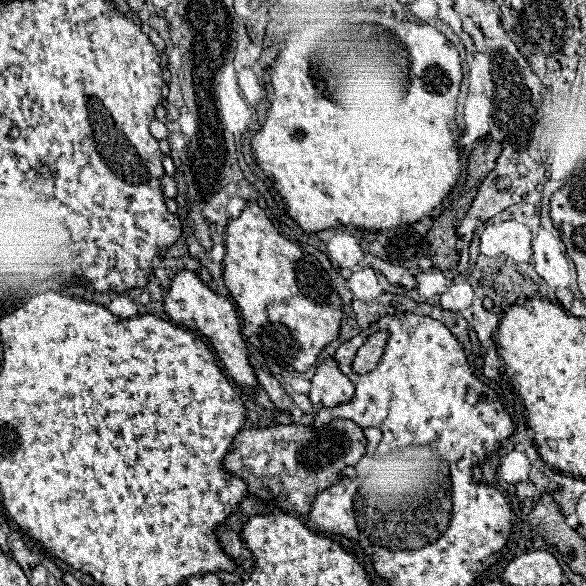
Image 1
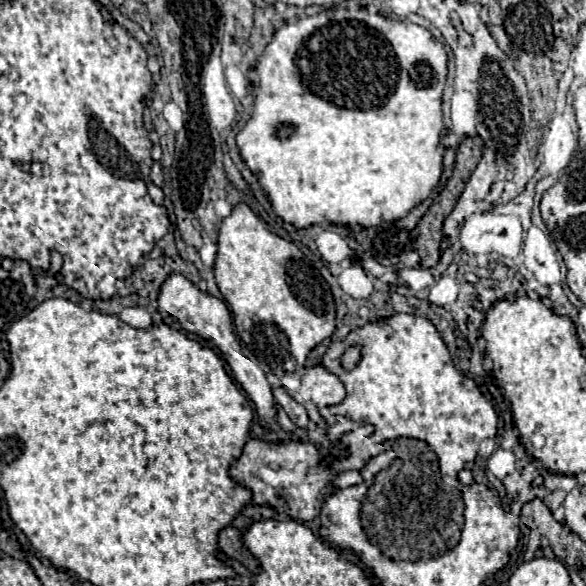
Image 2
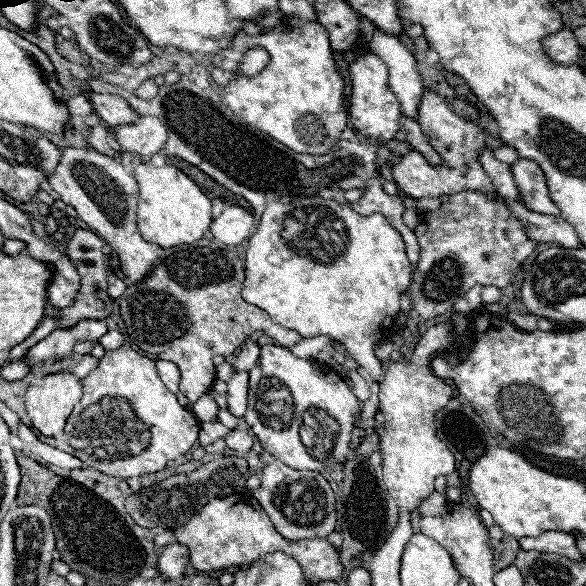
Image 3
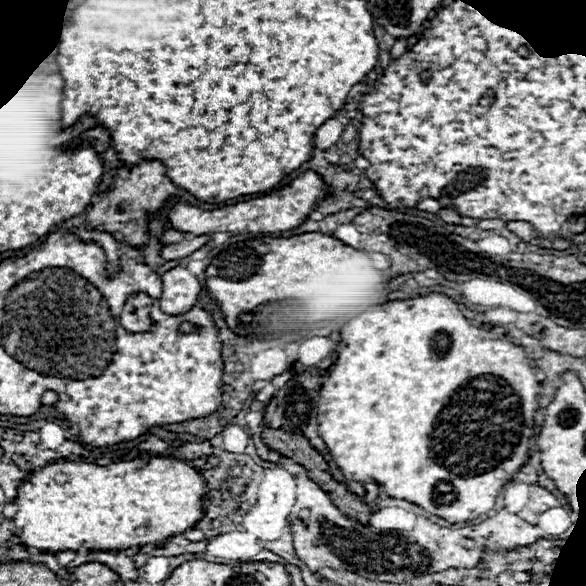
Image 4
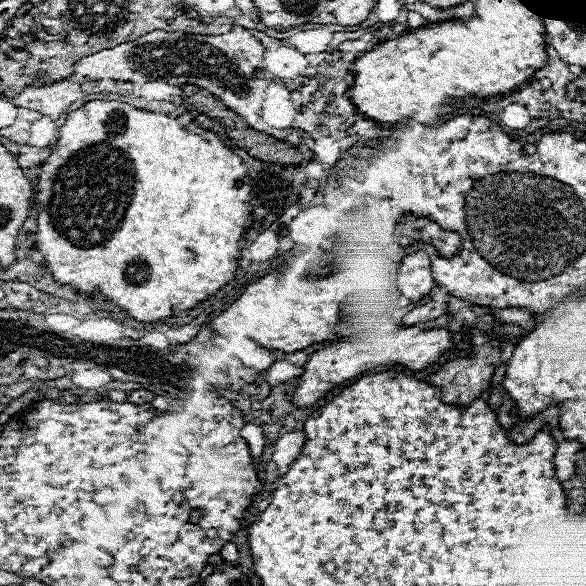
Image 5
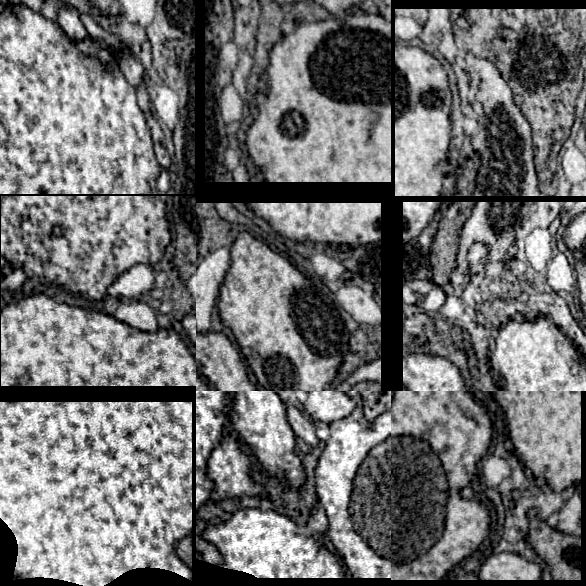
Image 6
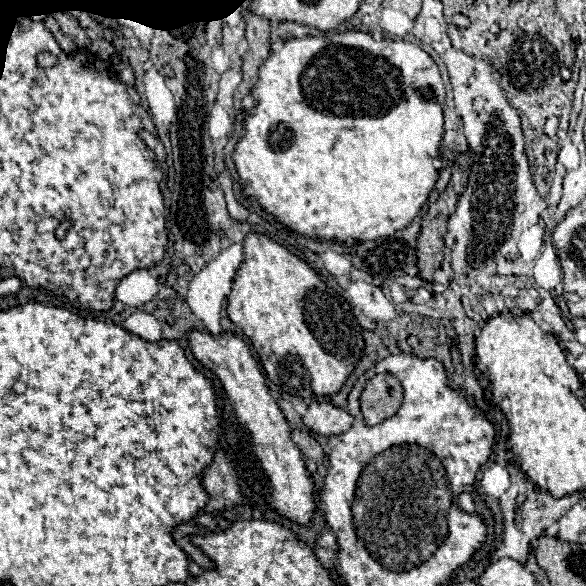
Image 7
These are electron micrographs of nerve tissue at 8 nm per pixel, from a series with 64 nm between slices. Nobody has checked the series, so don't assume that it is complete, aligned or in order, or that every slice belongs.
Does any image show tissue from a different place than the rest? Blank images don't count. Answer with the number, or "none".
3

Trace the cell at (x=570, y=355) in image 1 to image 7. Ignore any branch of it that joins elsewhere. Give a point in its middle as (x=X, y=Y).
(x=555, y=441)

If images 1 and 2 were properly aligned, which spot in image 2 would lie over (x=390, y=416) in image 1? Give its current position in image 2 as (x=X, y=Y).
(x=379, y=410)

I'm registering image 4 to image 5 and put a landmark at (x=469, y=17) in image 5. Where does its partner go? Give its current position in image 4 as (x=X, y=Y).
(x=77, y=547)

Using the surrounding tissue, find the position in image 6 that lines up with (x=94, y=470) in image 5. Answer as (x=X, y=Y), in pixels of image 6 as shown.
(x=84, y=134)

